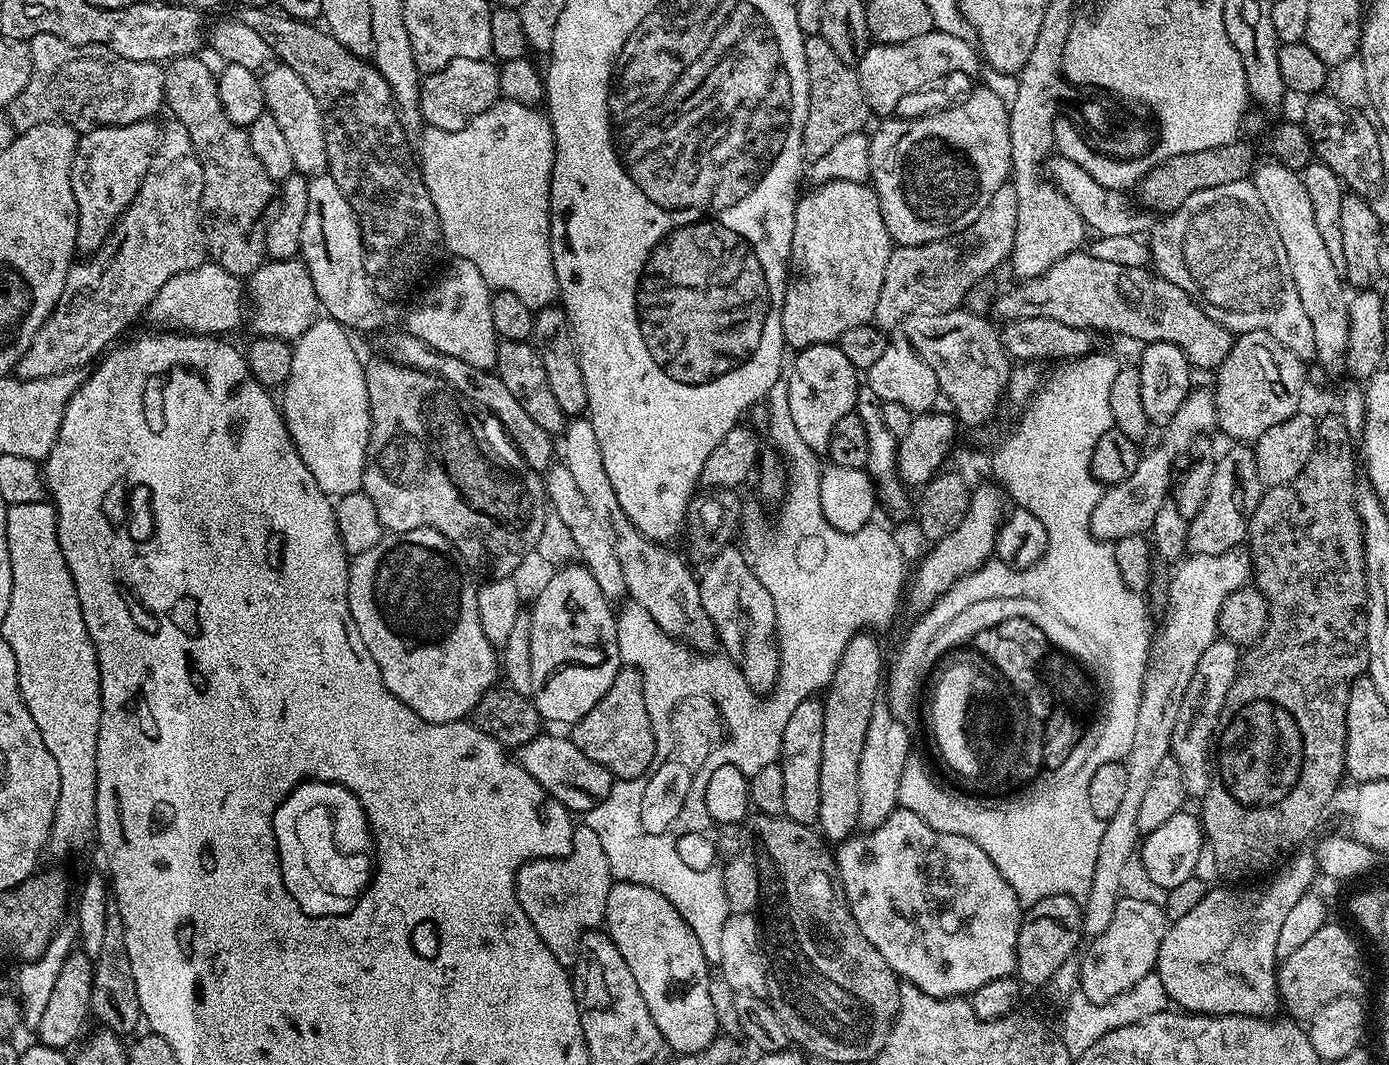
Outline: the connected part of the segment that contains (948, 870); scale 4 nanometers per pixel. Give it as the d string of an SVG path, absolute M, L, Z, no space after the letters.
M898 806L892 811L890 818L886 818L886 822L882 822L882 826L865 831L863 834L853 834L837 848L840 849L835 849L834 852L836 872L840 887L844 889L844 899L847 900L848 908L858 922L858 930L862 930L862 934L866 934L866 938L870 938L874 950L878 950L878 954L882 954L882 958L886 958L886 962L897 977L918 986L918 990L931 996L964 998L974 990L978 990L978 986L986 986L986 982L992 982L994 978L1006 978L1015 973L1022 905L1014 894L1010 882L1006 882L1006 878L1002 878L1002 874L998 874L998 866L994 866L994 862L990 862L990 858L986 858L983 850L979 846L974 846L974 842L970 842L970 838L962 838L958 834L942 834L938 830L934 830L934 826L926 826L926 822L922 822L922 818L918 818L918 814L910 814L910 810Z

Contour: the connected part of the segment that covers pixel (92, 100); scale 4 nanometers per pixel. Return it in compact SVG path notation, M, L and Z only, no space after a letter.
M34 34L27 41L32 59L32 69L26 86L11 104L6 113L17 133L25 132L35 124L47 124L59 121L79 130L88 132L91 128L106 126L130 126L134 122L153 119L164 103L164 68L159 63L134 62L130 58L122 58L122 54L114 54L101 44L90 46L74 46L54 34Z

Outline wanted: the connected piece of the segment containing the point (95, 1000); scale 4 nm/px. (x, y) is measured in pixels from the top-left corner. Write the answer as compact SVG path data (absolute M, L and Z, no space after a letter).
M109 907L106 914L106 934L104 935L100 953L94 958L92 969L92 1010L91 1015L101 1020L107 1031L117 1034L135 1033L136 1027L142 1024L140 1003L138 1002L138 986L134 986L134 973L130 970L130 954L126 954L126 934L124 923L118 910Z

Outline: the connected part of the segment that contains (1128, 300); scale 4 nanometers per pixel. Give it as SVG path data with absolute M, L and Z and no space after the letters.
M1086 250L1074 251L1066 254L1062 259L1054 262L1040 276L1021 279L1013 288L1005 287L994 300L994 312L1001 316L1001 321L1017 320L1018 318L1054 318L1066 326L1087 328L1100 332L1117 332L1120 336L1129 336L1132 340L1140 340L1144 344L1154 342L1170 342L1186 354L1188 363L1193 369L1209 368L1215 370L1230 354L1233 333L1226 326L1214 322L1197 304L1186 294L1186 290L1178 290L1174 282L1162 278L1155 271L1148 268L1134 266L1117 266L1111 262L1101 262Z

